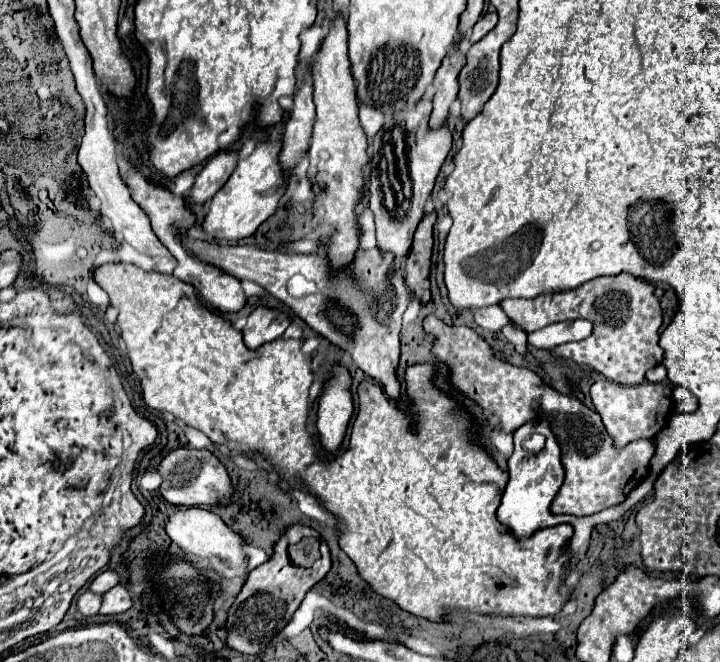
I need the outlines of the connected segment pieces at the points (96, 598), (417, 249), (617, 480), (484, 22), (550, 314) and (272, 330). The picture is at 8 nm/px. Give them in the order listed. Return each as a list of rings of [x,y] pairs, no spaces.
[[[83,592],[83,594],[77,598],[77,610],[79,610],[83,616],[93,616],[93,614],[97,614],[99,606],[101,606],[101,596],[99,596],[99,594]]]
[[[435,212],[425,214],[419,228],[413,236],[413,246],[409,250],[405,262],[405,284],[413,298],[421,300],[421,304],[429,302],[429,264],[431,264],[431,248],[433,248],[433,224]]]
[[[435,316],[425,318],[423,330],[435,336],[431,354],[449,368],[449,384],[479,404],[485,412],[495,414],[499,418],[497,426],[503,432],[513,434],[519,426],[531,420],[547,420],[551,424],[551,430],[561,446],[561,462],[565,468],[565,480],[551,502],[551,512],[591,516],[623,502],[627,494],[647,476],[649,460],[655,452],[653,440],[635,440],[633,444],[617,450],[613,448],[613,442],[595,410],[587,408],[577,398],[559,394],[535,372],[493,358],[491,346],[475,330],[467,326],[449,326]]]
[[[487,12],[487,14],[483,14],[483,16],[479,18],[479,22],[473,26],[471,36],[469,36],[469,42],[475,44],[477,40],[481,40],[489,30],[495,28],[495,24],[497,24],[497,14],[495,14],[495,12]]]
[[[621,272],[617,276],[603,276],[589,280],[577,290],[543,294],[531,300],[503,300],[501,308],[509,320],[521,326],[527,333],[545,328],[553,322],[585,318],[593,322],[593,334],[581,342],[571,342],[553,348],[553,356],[573,360],[579,366],[587,366],[603,374],[617,384],[641,384],[645,372],[661,364],[663,348],[659,346],[659,328],[663,322],[661,304],[653,294],[655,286],[633,274]]]
[[[259,306],[251,312],[245,328],[241,330],[243,342],[249,350],[255,350],[281,336],[287,326],[289,326],[289,318],[285,314]]]

